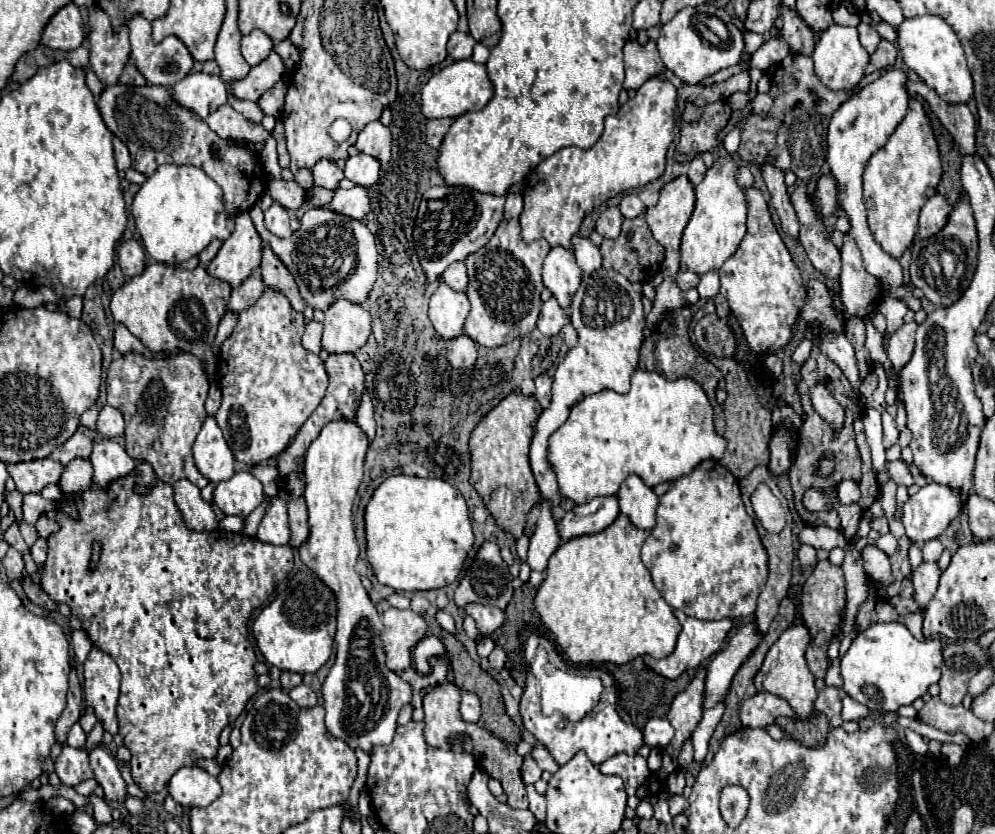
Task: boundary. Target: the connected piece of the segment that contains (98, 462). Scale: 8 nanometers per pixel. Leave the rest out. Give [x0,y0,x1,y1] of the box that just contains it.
[90,439,138,491]

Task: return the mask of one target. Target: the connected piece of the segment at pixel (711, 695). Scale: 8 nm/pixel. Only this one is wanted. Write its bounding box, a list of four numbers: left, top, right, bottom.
[704,621,762,709]

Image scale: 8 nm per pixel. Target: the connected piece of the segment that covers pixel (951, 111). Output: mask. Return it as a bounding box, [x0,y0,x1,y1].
[908,81,976,155]

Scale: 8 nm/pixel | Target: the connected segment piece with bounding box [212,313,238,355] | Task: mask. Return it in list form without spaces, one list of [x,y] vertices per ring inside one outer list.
[[[228,313],[228,315],[224,315],[222,317],[222,321],[220,321],[220,327],[218,327],[218,333],[216,333],[216,341],[212,343],[212,349],[214,349],[214,355],[220,351],[220,345],[224,343],[224,339],[232,333],[232,329],[234,329],[234,325],[236,325],[236,315],[232,315],[232,313]]]

